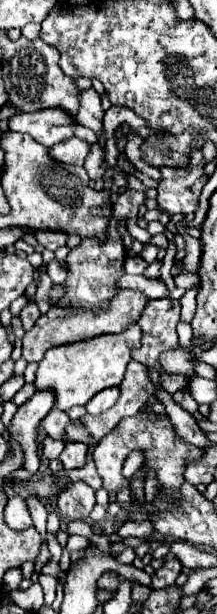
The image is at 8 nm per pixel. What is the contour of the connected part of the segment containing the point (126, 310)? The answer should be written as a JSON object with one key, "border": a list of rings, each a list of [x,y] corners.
{"border":[[[122,289],[116,295],[116,301],[108,307],[104,313],[80,313],[80,309],[60,309],[60,307],[50,307],[46,315],[42,315],[36,325],[24,333],[22,337],[22,357],[28,363],[36,363],[42,359],[42,355],[50,347],[60,347],[60,345],[70,345],[76,341],[86,341],[92,337],[100,337],[106,333],[122,333],[130,323],[136,323],[140,317],[140,309],[144,309],[144,301],[148,301],[140,291],[132,289]]]}

